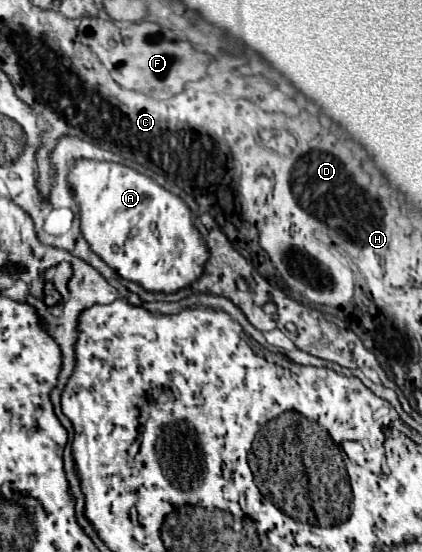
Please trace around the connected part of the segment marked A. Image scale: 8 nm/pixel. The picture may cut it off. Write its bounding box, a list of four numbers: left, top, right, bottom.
[68,159,208,293]

